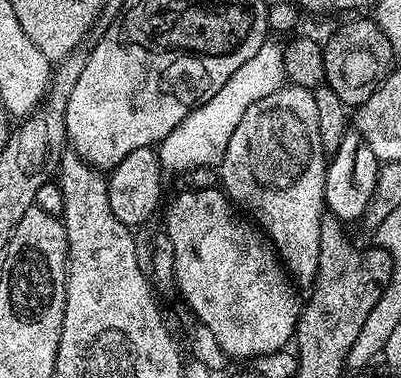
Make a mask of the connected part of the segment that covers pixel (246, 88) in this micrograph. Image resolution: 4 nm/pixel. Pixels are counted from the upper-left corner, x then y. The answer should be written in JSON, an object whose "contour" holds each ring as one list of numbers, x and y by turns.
{"contour":[[266,41,259,53,255,53,255,57,247,61,247,65,239,65,239,69,235,69,235,73,227,77,223,89,219,89,219,93,215,93,211,101,203,101,203,105,187,113,187,117,183,117,183,121,179,121,179,125,175,125,171,133,167,133,167,137,159,145,162,172,197,171,200,167,216,168,220,164,227,143,238,128,243,113,255,101,286,86,285,52,282,44,273,42]]}

